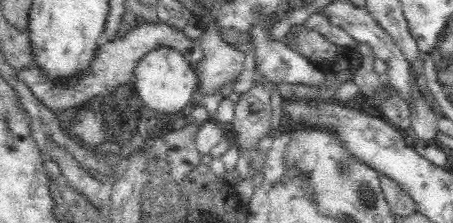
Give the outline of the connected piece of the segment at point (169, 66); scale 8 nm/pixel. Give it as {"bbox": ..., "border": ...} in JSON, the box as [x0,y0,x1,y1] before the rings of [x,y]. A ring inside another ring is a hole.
{"bbox":[132,47,197,114],"border":[[[158,47],[140,60],[135,67],[132,81],[141,100],[148,108],[158,113],[175,114],[182,111],[197,90],[197,76],[195,70],[186,58],[172,47]]]}

